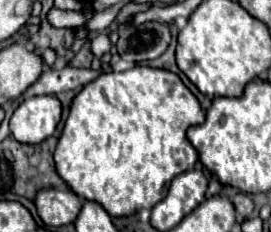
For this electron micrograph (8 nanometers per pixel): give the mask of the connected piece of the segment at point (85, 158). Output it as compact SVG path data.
M134 66L126 72L104 72L88 82L72 100L72 108L54 150L54 164L60 178L86 200L100 202L110 216L130 216L158 204L174 176L192 170L198 152L188 142L186 130L204 122L204 110L184 82L168 72L150 66Z

